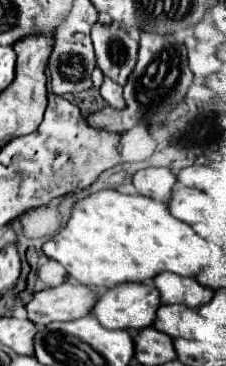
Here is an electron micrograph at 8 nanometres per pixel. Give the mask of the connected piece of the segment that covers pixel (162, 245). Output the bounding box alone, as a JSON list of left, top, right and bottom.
[43,190,209,290]

